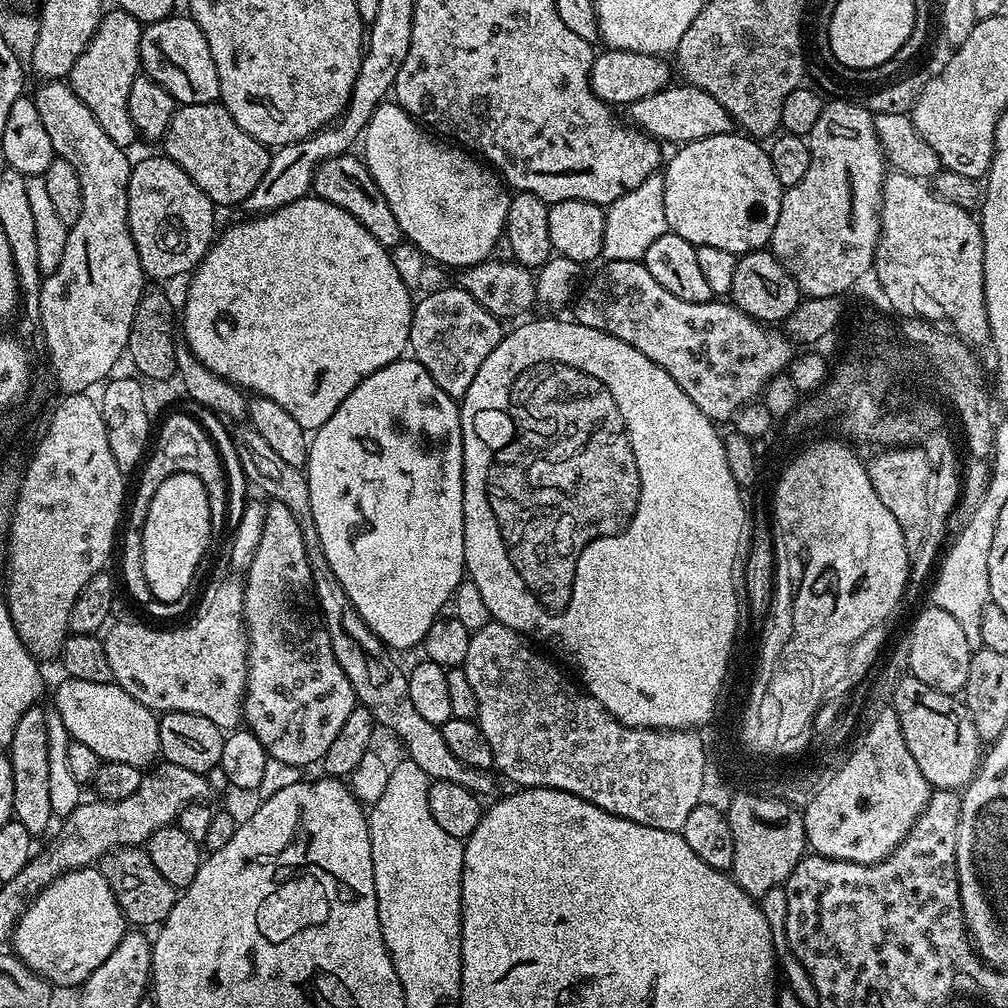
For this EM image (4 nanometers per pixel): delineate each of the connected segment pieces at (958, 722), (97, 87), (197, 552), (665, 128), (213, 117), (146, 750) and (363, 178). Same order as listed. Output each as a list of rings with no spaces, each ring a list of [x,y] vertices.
[[[906,674],[894,686],[890,707],[898,714],[902,738],[906,738],[906,747],[929,786],[936,790],[960,790],[972,781],[982,759],[982,741],[963,699],[934,690],[918,677]]]
[[[118,6],[113,7],[113,12],[112,9],[105,11],[94,38],[90,38],[86,50],[78,54],[78,62],[74,62],[66,77],[74,94],[78,94],[78,98],[90,106],[90,114],[98,118],[98,126],[102,126],[112,141],[125,150],[131,149],[131,144],[138,140],[136,127],[130,118],[128,99],[130,86],[134,86],[134,78],[141,71],[140,39],[143,33],[143,27],[134,14],[126,14],[126,10]]]
[[[179,472],[162,482],[150,498],[144,529],[140,532],[142,570],[150,586],[153,600],[174,602],[188,596],[188,587],[208,552],[208,543],[214,539],[210,522],[210,502],[206,486],[198,476]]]
[[[683,82],[669,83],[668,87],[654,94],[646,94],[646,98],[638,98],[633,104],[627,105],[626,112],[632,115],[631,123],[640,131],[661,142],[669,140],[672,146],[683,146],[702,138],[714,138],[734,128],[731,114],[726,106],[722,106],[722,102],[718,102],[718,98],[710,98],[706,90],[698,90],[693,84]]]
[[[181,104],[170,118],[170,126],[162,141],[163,155],[170,157],[195,184],[201,188],[213,205],[243,205],[244,199],[258,186],[270,166],[271,155],[265,145],[260,144],[230,114],[224,105]]]
[[[65,677],[56,688],[54,706],[55,715],[66,726],[69,737],[85,743],[105,763],[125,762],[126,765],[143,769],[159,757],[160,725],[157,715],[114,682],[96,683],[88,679]]]
[[[345,154],[326,158],[322,161],[313,174],[311,191],[315,199],[325,200],[358,218],[366,230],[370,230],[372,237],[383,246],[391,250],[395,244],[401,243],[402,235],[399,224],[394,213],[387,205],[386,198],[383,197],[382,190],[371,176],[363,159],[359,155]]]

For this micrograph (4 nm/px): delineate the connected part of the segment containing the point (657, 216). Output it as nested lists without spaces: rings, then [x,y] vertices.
[[[657,174],[646,178],[646,182],[630,190],[630,194],[622,194],[622,198],[607,205],[604,217],[606,218],[606,234],[602,234],[603,259],[618,262],[643,261],[646,250],[650,250],[650,245],[668,231],[663,175]]]

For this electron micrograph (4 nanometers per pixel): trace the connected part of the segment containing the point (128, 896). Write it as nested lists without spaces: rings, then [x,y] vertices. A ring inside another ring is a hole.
[[[143,847],[116,848],[109,855],[103,856],[98,862],[100,873],[110,882],[110,890],[122,910],[125,921],[132,926],[159,926],[170,914],[176,904],[178,889],[170,886],[154,862],[150,862],[147,851]]]

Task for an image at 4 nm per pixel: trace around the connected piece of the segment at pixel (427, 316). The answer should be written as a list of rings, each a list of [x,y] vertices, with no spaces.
[[[459,286],[453,288],[436,288],[424,297],[415,301],[408,335],[408,348],[411,355],[434,378],[434,382],[443,392],[457,402],[463,400],[466,390],[470,390],[470,382],[478,375],[482,362],[490,358],[490,350],[498,346],[498,342],[506,335],[505,329],[500,329],[501,321],[494,314],[490,314],[466,290]]]

